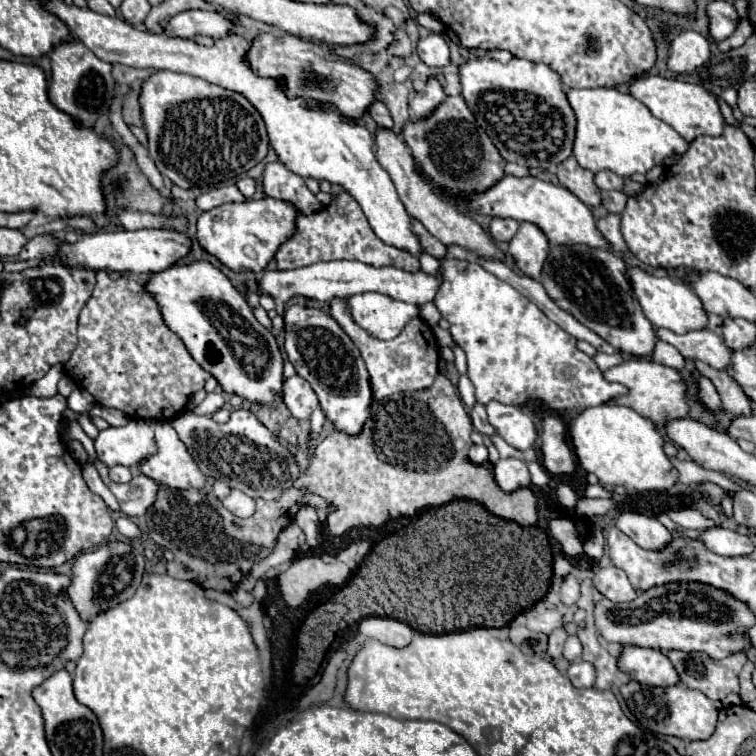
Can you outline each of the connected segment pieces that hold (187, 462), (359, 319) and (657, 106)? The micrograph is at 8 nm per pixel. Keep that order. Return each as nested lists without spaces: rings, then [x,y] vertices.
[[[165,421],[157,423],[155,431],[157,453],[141,463],[139,469],[161,485],[175,489],[203,489],[207,475],[201,473],[199,463],[187,453],[185,443],[177,437],[175,429]]]
[[[359,293],[345,299],[349,317],[375,339],[393,339],[419,315],[419,305],[403,303],[381,293]]]
[[[637,77],[631,81],[631,95],[647,105],[647,109],[661,121],[669,123],[679,135],[687,141],[693,141],[699,135],[719,137],[725,127],[725,117],[719,107],[719,99],[703,89],[703,85],[667,79],[667,77]]]

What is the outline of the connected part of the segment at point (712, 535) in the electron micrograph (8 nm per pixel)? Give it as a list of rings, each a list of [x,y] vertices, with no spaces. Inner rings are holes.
[[[707,529],[703,531],[697,541],[701,541],[711,553],[723,555],[723,557],[743,557],[753,551],[753,541],[749,535],[741,531],[731,531],[731,529]]]

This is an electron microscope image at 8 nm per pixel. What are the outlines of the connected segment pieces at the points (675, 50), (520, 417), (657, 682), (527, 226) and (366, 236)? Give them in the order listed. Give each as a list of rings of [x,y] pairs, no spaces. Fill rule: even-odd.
[[[681,31],[669,47],[667,69],[673,73],[693,73],[707,63],[709,41],[697,31]]]
[[[491,401],[487,403],[487,415],[497,435],[501,435],[515,449],[527,451],[535,445],[537,429],[531,415],[527,415],[523,409]]]
[[[627,645],[617,659],[619,669],[629,673],[635,681],[651,687],[669,687],[679,683],[679,675],[671,667],[671,661],[657,649],[643,649]]]
[[[521,223],[515,239],[511,239],[509,243],[509,255],[513,257],[517,269],[523,275],[537,281],[541,267],[547,259],[547,253],[549,253],[549,241],[543,235],[543,231],[539,231],[539,227],[531,223]]]
[[[331,187],[331,203],[323,209],[319,209],[313,215],[299,215],[295,219],[295,231],[293,235],[277,249],[275,261],[279,271],[299,269],[307,267],[319,261],[335,261],[335,259],[349,259],[349,261],[361,261],[371,267],[397,267],[403,271],[419,271],[419,257],[411,255],[409,251],[389,247],[381,239],[375,237],[363,209],[359,203],[341,187]]]

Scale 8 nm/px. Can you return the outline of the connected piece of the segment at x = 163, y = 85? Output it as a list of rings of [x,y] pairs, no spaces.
[[[159,71],[143,83],[139,95],[143,121],[149,137],[149,153],[161,171],[163,177],[171,179],[175,185],[183,189],[191,187],[217,187],[221,183],[233,181],[255,167],[265,159],[269,149],[269,139],[265,131],[265,123],[259,111],[235,91],[227,91],[219,85],[207,83],[193,75],[175,73],[175,71]]]

